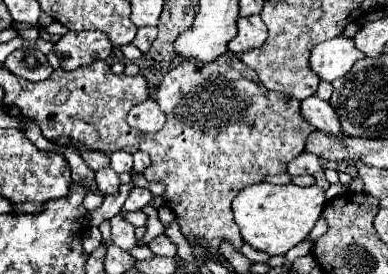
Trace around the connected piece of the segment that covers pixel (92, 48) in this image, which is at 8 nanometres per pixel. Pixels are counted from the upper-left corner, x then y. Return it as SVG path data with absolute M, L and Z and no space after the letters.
M68 32L54 44L54 54L62 70L76 70L94 60L106 60L114 46L102 32Z

